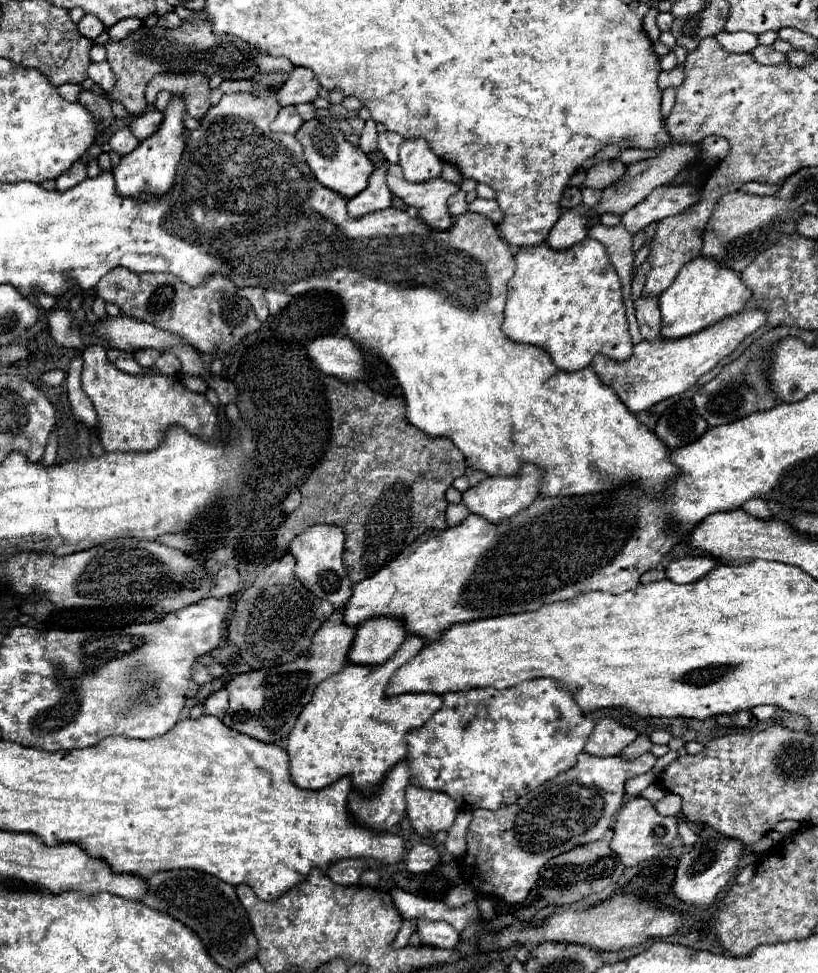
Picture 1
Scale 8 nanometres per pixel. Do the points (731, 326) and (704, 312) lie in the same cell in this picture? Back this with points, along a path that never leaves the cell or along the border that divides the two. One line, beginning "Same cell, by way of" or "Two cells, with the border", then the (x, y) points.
Two cells, with the border (690, 336), (694, 333), (699, 333), (702, 329), (707, 329), (710, 325), (722, 321), (722, 319), (726, 319), (726, 317), (741, 313), (749, 307)

